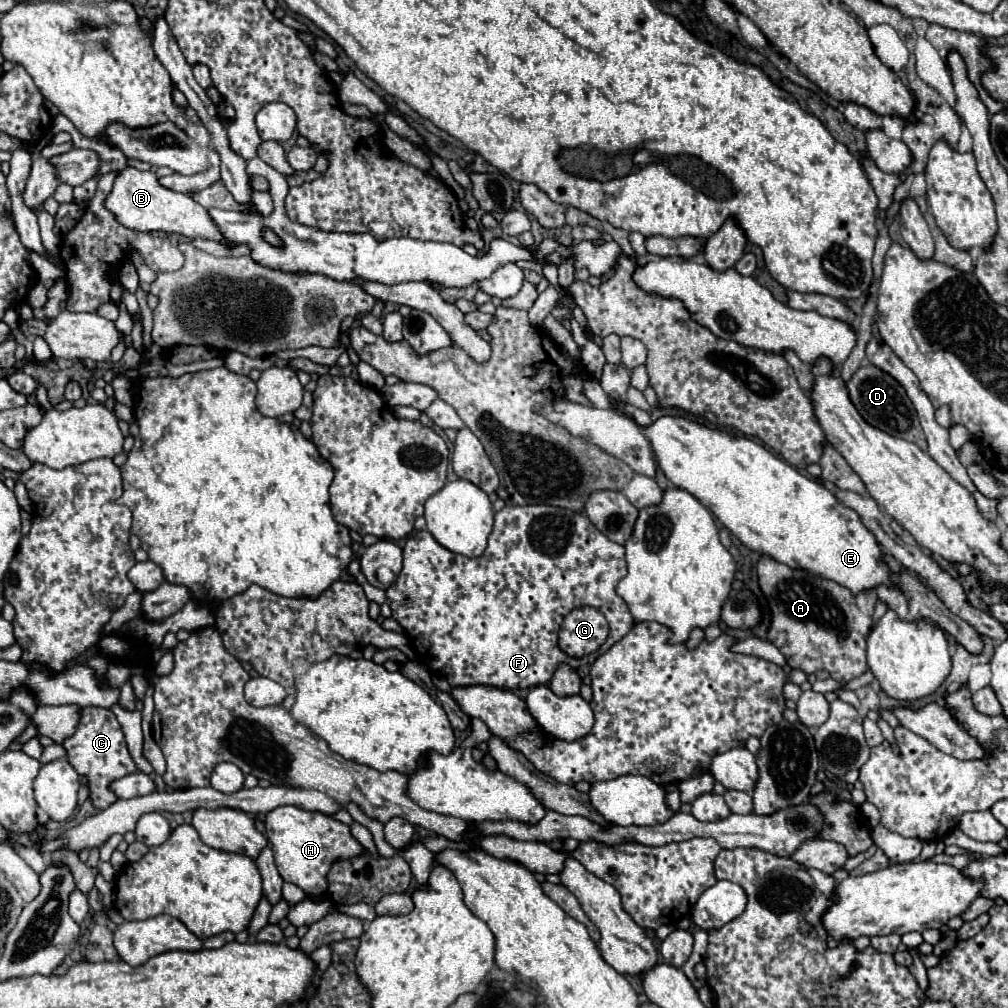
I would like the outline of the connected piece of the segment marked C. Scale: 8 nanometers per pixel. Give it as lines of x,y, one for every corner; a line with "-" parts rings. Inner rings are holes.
81,708
81,718
77,724
75,734
63,740
61,744
67,750
69,764
79,772
79,776
87,778
89,798
97,810
109,808
113,802
117,802
117,794
111,790
111,782
119,780
127,774
135,774
135,762
131,754
127,752
125,734
115,718
115,714
107,708

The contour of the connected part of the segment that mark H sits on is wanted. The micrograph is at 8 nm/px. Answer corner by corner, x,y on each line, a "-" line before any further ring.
279,806
265,816
265,834
275,852
275,864
285,882
297,884
307,894
327,892
327,872
337,858
353,858
363,846
351,836
349,826
321,812
301,810
297,806

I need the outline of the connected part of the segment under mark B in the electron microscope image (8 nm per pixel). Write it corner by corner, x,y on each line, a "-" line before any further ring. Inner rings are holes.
125,168
119,172
115,186
105,200
105,206
115,214
115,218
131,230
139,232
167,232
167,234
181,234
187,238
203,238
203,240
215,240
221,242
223,234
219,226
213,222
209,212
195,202
187,194
173,192
159,184
155,172
141,172
137,168

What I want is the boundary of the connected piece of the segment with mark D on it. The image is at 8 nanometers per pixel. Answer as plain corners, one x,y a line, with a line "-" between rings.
861,366
853,378
849,380
847,384
847,390
849,390
849,398
851,402
855,404
855,408
859,410
859,414
863,416
863,420
891,436
897,436
897,438
903,438
907,442
913,442
917,444
923,452
927,450
927,440
925,440
925,434
919,426
919,418
917,418
917,412
915,412
915,406
913,402
907,398
903,386
889,374
885,374
883,370
879,370
877,366

